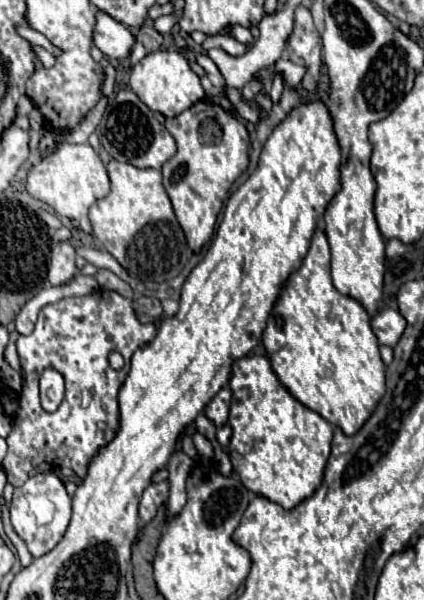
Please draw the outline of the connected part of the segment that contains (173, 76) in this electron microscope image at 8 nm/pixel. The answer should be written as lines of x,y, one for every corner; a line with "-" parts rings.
154,51
140,59
130,73
130,89
152,109
164,117
178,115
204,97
200,77
190,69
188,59
180,51

